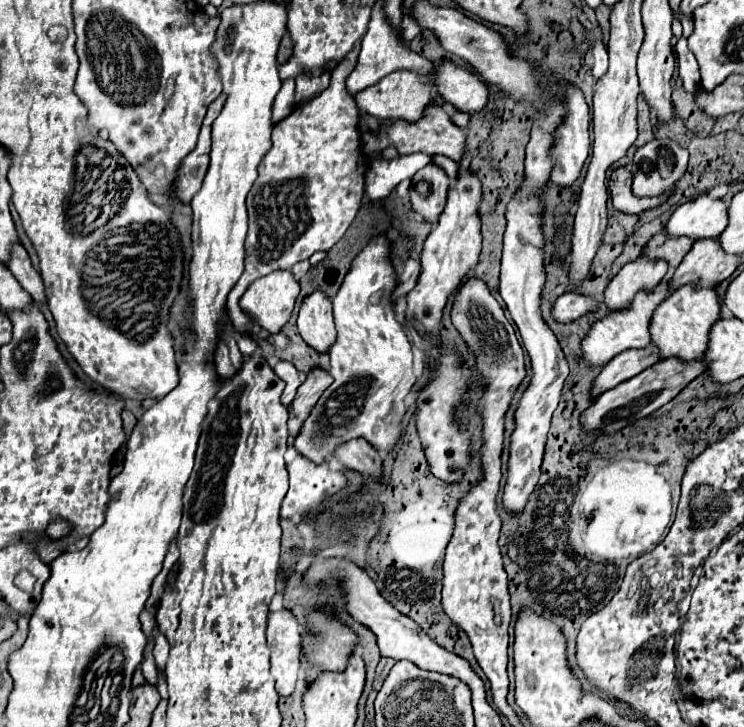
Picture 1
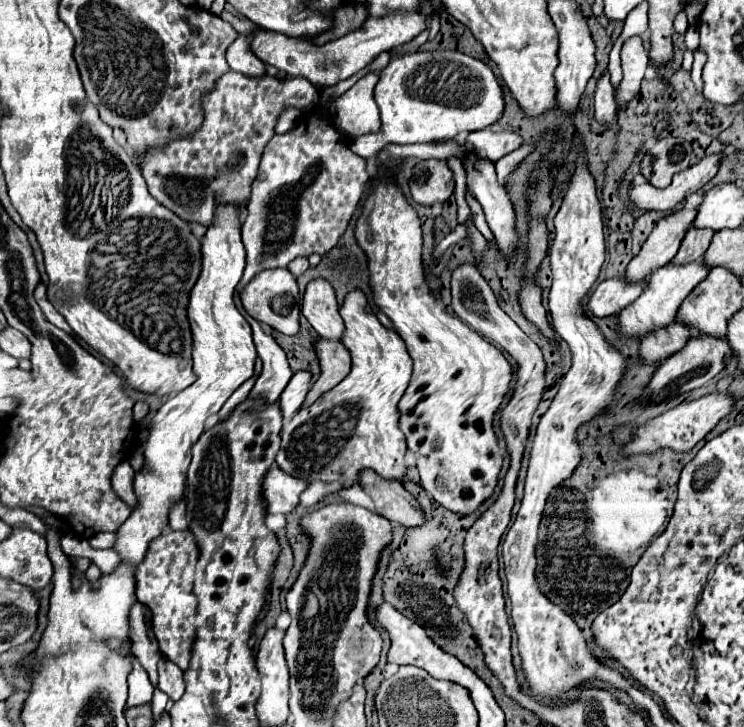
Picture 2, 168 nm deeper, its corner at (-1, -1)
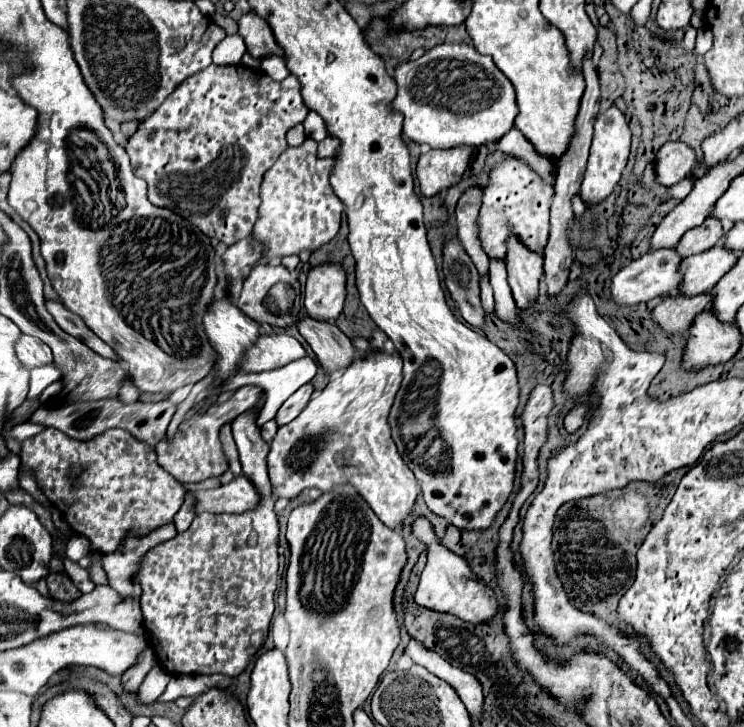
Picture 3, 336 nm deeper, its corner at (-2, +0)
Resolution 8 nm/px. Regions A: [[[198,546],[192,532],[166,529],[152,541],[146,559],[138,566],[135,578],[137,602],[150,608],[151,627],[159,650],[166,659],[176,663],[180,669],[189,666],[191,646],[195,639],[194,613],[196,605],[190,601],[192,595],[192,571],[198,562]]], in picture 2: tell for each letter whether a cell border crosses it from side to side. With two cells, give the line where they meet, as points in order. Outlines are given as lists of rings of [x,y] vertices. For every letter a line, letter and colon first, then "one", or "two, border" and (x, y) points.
A: one

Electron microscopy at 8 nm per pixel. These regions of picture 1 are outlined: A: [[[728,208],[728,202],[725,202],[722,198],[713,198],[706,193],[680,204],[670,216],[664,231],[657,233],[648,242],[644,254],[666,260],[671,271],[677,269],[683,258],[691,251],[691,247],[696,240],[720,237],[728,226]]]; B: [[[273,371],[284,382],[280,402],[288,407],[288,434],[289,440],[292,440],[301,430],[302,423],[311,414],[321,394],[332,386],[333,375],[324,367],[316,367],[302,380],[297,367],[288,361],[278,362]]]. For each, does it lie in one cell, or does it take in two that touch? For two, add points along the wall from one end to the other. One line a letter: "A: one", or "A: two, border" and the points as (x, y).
A: two, border (664, 231), (672, 236), (686, 235), (695, 240)
B: two, border (303, 380), (296, 389), (289, 407)

